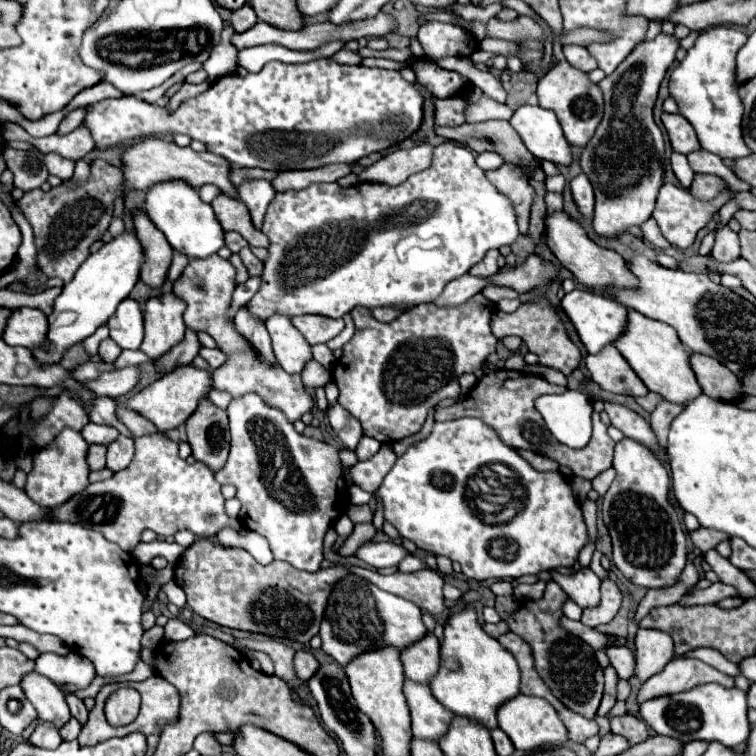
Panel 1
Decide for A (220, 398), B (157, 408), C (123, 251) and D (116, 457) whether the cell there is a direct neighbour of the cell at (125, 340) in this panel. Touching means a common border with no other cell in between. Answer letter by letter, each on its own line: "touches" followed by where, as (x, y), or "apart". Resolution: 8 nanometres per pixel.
A: apart
B: apart
C: touches (116, 308)
D: apart

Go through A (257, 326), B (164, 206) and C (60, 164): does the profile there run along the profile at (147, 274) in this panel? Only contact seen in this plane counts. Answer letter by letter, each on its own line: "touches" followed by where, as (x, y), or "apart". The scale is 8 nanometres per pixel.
A: apart
B: touches (158, 229)
C: apart

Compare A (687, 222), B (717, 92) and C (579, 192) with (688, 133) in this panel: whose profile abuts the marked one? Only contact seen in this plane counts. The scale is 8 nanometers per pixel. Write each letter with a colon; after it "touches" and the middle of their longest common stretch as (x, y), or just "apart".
A: apart
B: touches (692, 127)
C: apart

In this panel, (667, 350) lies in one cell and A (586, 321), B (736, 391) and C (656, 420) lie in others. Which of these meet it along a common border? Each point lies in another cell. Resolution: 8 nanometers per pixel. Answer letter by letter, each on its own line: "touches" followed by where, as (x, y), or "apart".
A: touches (625, 327)
B: touches (694, 374)
C: touches (672, 402)

